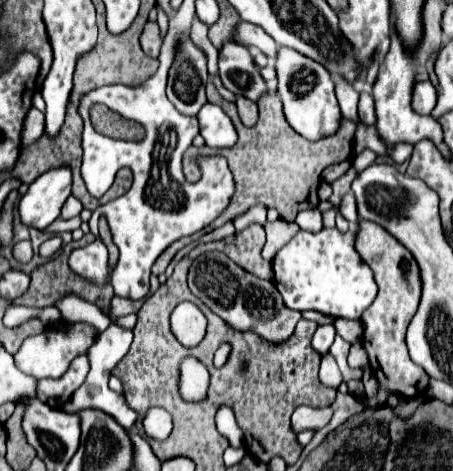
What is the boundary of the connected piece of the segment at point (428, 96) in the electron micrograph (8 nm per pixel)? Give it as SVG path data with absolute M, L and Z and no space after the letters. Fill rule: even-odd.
M417 82L413 86L413 98L411 98L411 106L413 112L419 112L421 116L431 114L431 110L437 104L437 90L433 88L433 84L427 82Z

